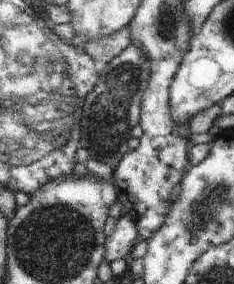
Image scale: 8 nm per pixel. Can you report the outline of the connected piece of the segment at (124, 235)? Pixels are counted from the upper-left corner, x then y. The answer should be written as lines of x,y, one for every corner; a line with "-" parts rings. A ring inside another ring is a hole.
122,214
117,219
112,234
106,235
104,242
104,260
112,262
120,258
129,258
134,246
140,241
136,224

